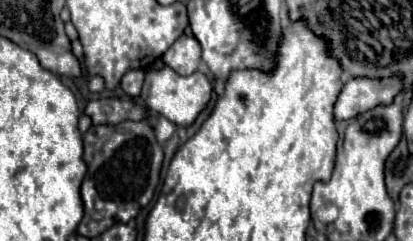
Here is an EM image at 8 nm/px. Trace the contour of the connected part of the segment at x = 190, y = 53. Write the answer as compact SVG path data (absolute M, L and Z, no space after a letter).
M182 35L162 55L162 61L178 75L192 75L200 67L200 43L194 35Z

